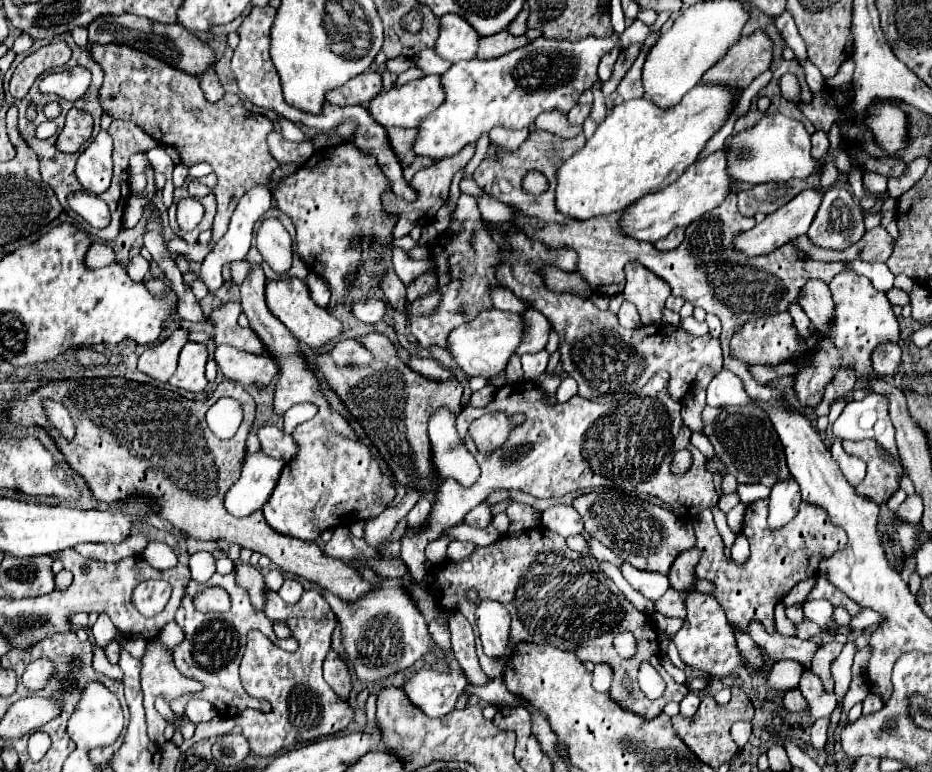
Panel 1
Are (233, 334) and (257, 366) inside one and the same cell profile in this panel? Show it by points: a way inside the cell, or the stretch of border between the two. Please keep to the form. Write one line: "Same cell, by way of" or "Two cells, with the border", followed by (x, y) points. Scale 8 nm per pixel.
Two cells, with the border (213, 347), (219, 345), (228, 345), (231, 347), (235, 347), (235, 349), (246, 351), (247, 353), (254, 353), (255, 355), (262, 355), (271, 358)

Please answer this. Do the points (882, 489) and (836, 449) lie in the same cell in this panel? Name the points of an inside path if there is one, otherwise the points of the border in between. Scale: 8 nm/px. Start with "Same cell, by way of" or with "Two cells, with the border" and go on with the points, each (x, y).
Two cells, with the border (842, 441), (843, 449), (845, 449), (847, 453), (860, 457), (866, 463), (865, 479), (861, 481), (861, 484), (857, 488), (855, 488)

